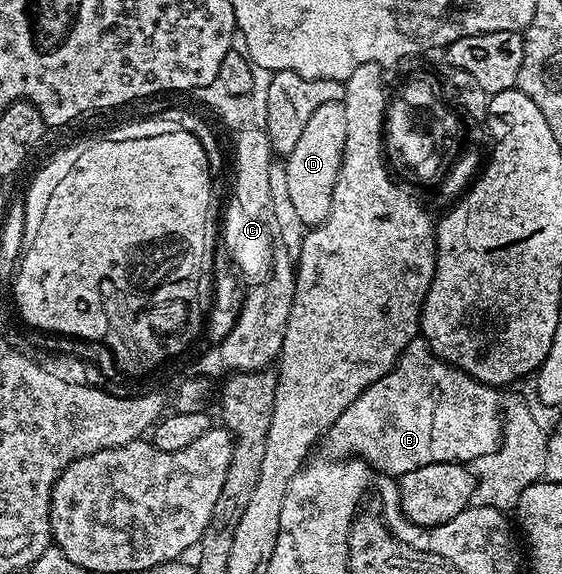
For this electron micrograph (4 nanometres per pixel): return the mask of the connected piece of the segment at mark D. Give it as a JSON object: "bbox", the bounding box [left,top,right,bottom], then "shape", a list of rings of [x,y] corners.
{"bbox":[284,102,347,228],"shape":[[[344,102],[319,105],[315,113],[307,120],[307,125],[291,153],[284,160],[287,169],[287,190],[291,196],[291,202],[297,212],[299,221],[305,223],[306,228],[318,227],[331,213],[331,197],[339,177],[339,169],[343,161],[343,145],[347,141],[347,109]]]}

